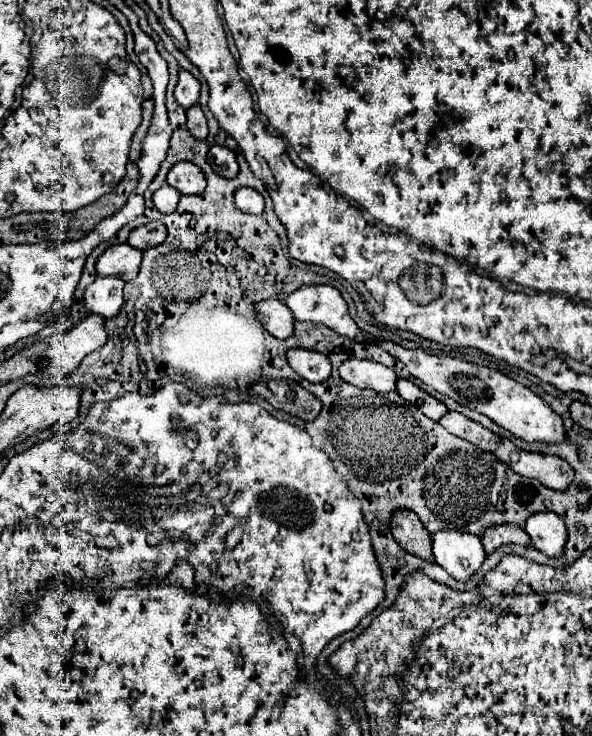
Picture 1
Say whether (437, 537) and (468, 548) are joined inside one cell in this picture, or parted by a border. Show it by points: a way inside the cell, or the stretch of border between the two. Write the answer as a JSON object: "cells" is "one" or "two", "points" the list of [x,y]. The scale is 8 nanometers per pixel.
{"cells":"one","points":[[452,549]]}

